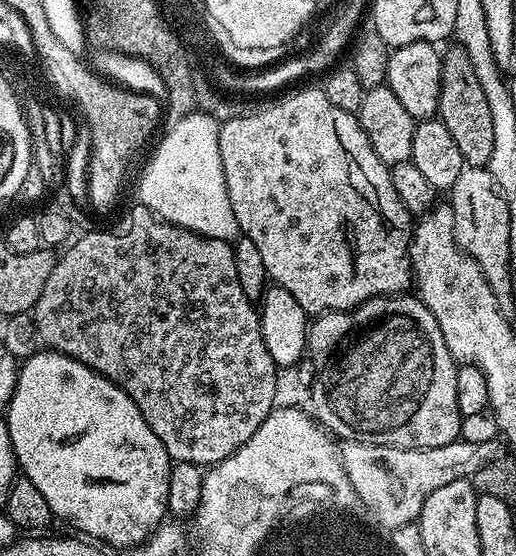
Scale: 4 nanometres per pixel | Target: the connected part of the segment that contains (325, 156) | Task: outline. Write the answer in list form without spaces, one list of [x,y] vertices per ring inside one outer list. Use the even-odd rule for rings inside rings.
[[[320,88],[301,89],[291,91],[288,101],[280,104],[265,103],[263,112],[253,113],[253,117],[247,117],[243,112],[238,112],[235,117],[229,117],[220,122],[219,131],[219,159],[223,159],[223,179],[227,183],[227,195],[231,199],[231,211],[235,211],[238,230],[255,247],[259,247],[259,255],[263,259],[265,276],[270,282],[295,295],[299,307],[307,315],[320,315],[326,311],[352,311],[357,305],[361,305],[372,297],[392,297],[401,295],[410,288],[413,281],[413,267],[409,263],[409,239],[411,236],[411,215],[407,207],[395,195],[395,187],[389,178],[390,166],[384,165],[375,155],[375,151],[369,145],[367,135],[363,127],[357,121],[354,114],[347,111],[339,111],[335,103],[323,95]]]

